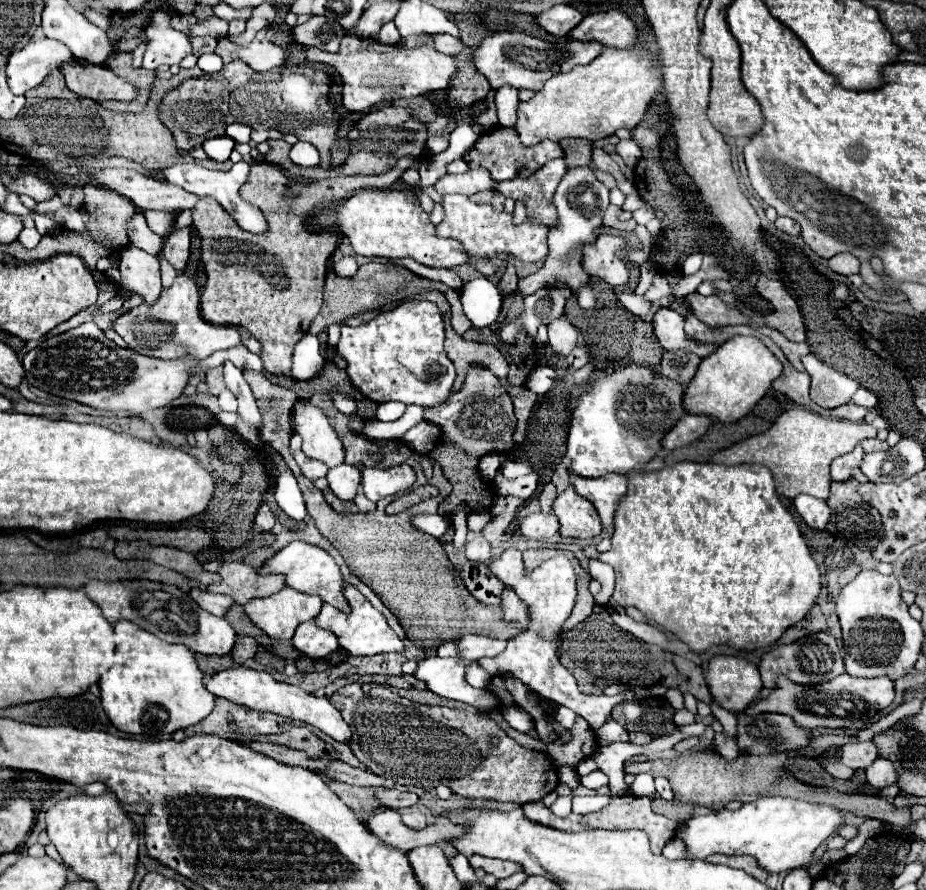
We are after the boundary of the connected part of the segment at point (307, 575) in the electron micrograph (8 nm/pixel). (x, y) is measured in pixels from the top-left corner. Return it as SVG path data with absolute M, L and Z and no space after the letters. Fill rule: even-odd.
M291 542L289 546L279 550L271 560L267 560L259 572L261 574L283 574L287 586L299 592L305 592L305 594L317 594L323 598L323 602L333 604L341 612L349 612L349 602L345 602L345 596L343 596L345 582L341 578L341 570L335 564L335 560L319 546L313 546L307 542Z

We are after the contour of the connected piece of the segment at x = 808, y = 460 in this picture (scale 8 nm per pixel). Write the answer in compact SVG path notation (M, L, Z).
M791 408L779 416L779 420L763 434L751 436L743 442L733 444L713 456L719 464L743 464L755 462L763 464L773 472L775 488L785 498L795 498L797 494L811 494L815 498L827 500L829 496L829 464L833 458L851 452L861 440L875 438L877 428L867 422L849 422L839 418L825 418L817 412L805 408Z

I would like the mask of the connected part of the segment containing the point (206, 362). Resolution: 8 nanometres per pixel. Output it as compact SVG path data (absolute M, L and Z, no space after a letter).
M239 346L239 348L231 348L231 350L220 350L213 353L213 356L209 356L203 359L199 364L191 369L191 376L197 374L200 371L208 371L213 368L213 366L219 366L223 364L225 360L231 360L235 366L239 366L241 370L245 368L251 368L251 370L259 370L263 372L263 362L257 354L249 352L245 346Z

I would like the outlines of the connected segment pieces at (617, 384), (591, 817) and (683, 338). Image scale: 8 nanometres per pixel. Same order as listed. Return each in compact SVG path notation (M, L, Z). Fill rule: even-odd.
M641 364L623 366L613 374L605 374L589 382L587 390L579 396L569 426L569 436L567 436L569 470L585 478L599 478L607 472L627 474L631 470L643 468L651 458L657 456L657 452L661 452L663 436L687 414L683 406L683 396L685 396L685 386L681 382L673 382L661 376L659 372L649 370L649 366L641 366Z
M617 796L617 798L611 798L611 802L601 808L599 812L593 812L593 814L585 814L585 816L579 816L579 814L569 814L567 818L557 818L549 808L543 806L543 802L531 802L531 804L525 804L523 806L523 812L525 816L531 820L531 822L537 822L537 824L543 824L543 826L551 826L551 828L557 828L561 832L581 832L581 830L589 830L589 828L603 828L603 830L643 830L647 832L649 840L651 840L651 850L653 854L659 854L663 850L663 846L675 836L679 824L661 816L661 814L655 814L651 810L651 800L649 798L639 798L639 796Z
M659 308L657 314L653 316L653 326L655 326L657 340L665 350L699 350L699 348L703 348L703 358L717 350L717 344L709 344L709 346L703 344L701 346L699 342L693 342L685 334L685 328L683 328L685 318L677 310Z

